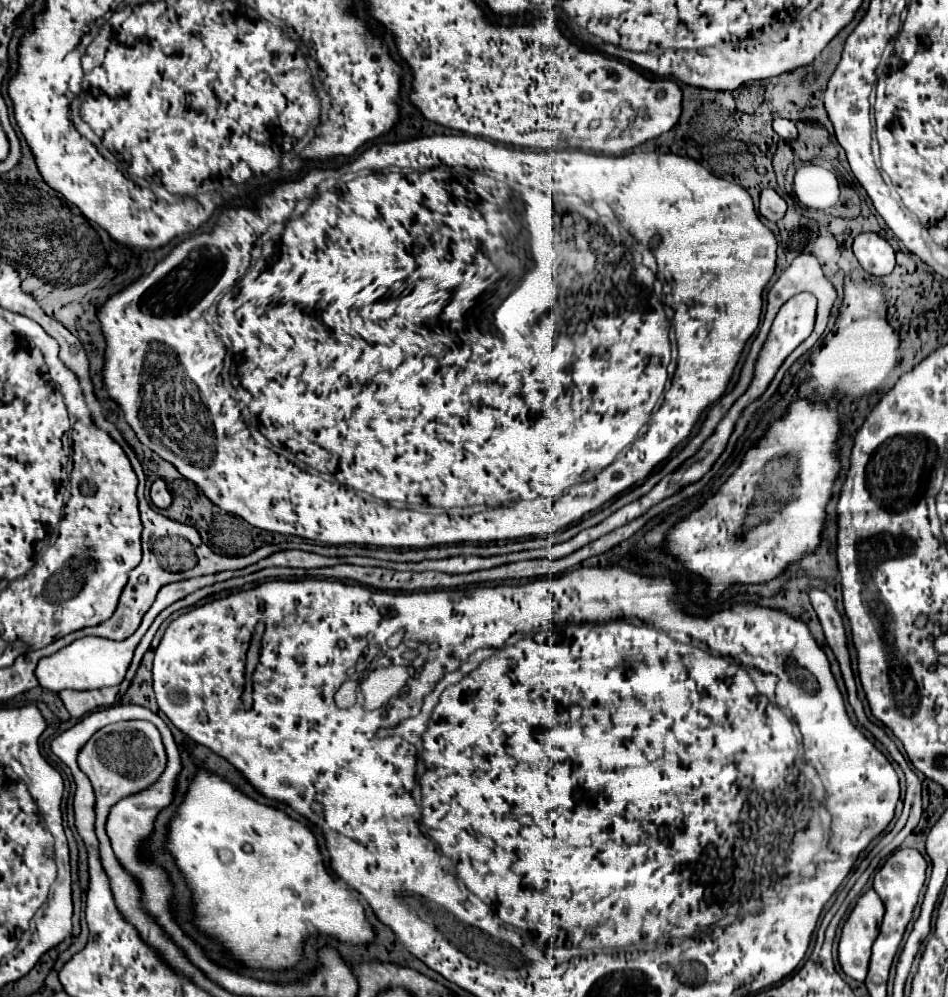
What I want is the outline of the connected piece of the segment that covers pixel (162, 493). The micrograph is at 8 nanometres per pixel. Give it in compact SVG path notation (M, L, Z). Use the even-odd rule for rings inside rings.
M157 479L153 485L151 485L151 501L153 501L153 505L155 507L159 507L159 509L167 509L169 505L171 505L171 493L167 491L167 485L161 481L161 479Z

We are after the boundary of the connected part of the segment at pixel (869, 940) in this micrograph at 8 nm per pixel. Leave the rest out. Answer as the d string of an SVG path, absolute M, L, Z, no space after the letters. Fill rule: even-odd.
M869 889L865 891L849 919L843 925L843 935L839 941L839 965L855 981L865 981L869 971L871 945L879 935L883 921L883 901Z

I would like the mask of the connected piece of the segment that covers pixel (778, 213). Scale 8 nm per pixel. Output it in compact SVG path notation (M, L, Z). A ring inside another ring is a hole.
M765 189L765 191L761 193L759 213L761 213L765 219L777 223L779 219L783 219L785 211L787 211L787 203L785 203L773 189Z

